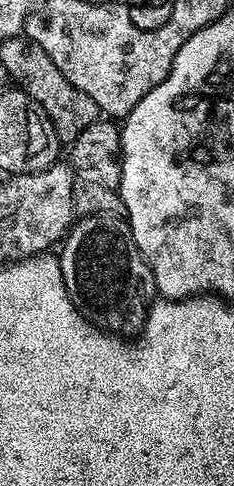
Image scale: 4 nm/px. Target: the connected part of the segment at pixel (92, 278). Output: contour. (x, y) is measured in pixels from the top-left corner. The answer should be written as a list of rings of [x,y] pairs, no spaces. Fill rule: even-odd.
[[[118,215],[83,216],[66,234],[61,249],[62,278],[68,287],[70,302],[80,311],[80,315],[104,333],[123,339],[137,337],[146,325],[150,307],[156,300],[156,290],[152,271],[140,247],[136,247],[136,239],[132,239],[129,221]]]

